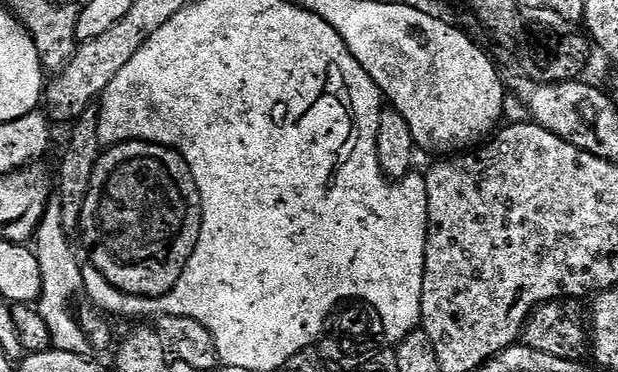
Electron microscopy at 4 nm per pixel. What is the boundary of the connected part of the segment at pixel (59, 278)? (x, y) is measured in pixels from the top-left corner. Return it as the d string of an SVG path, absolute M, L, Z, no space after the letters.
M52 195L46 203L44 217L41 218L32 240L32 250L39 262L41 277L41 297L36 306L48 327L50 346L53 350L89 356L92 351L90 339L84 333L77 316L71 313L74 297L83 292L83 266L81 262L78 263L70 245L71 238L62 227L61 209L60 199Z

